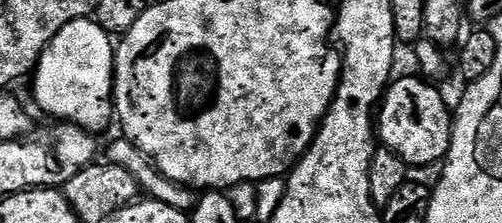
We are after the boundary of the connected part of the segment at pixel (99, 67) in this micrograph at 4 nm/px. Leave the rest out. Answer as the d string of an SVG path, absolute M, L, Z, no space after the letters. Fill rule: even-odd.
M93 18L69 22L49 42L33 73L36 102L56 121L73 123L92 134L105 131L113 124L115 50L111 33Z

